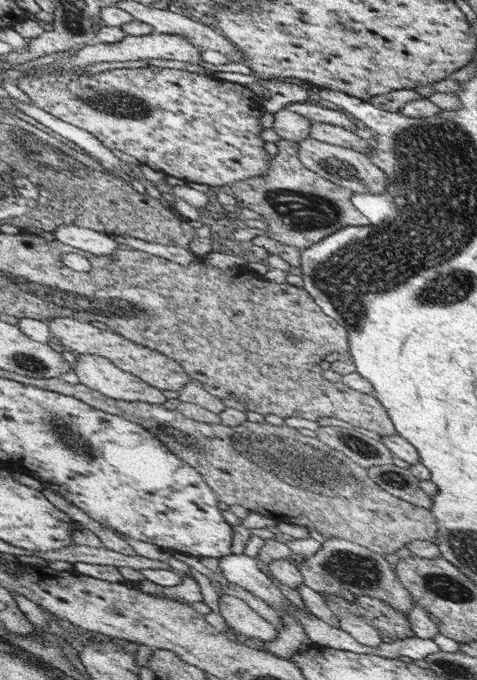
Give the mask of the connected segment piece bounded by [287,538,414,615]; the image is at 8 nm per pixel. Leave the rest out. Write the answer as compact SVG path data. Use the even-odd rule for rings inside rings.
M328 538L314 556L302 558L298 554L290 554L287 560L296 564L304 584L321 594L336 594L350 601L358 596L370 596L386 602L388 606L405 615L414 608L411 594L397 578L395 567L384 558L384 555L376 554L366 546L354 544L344 538Z

